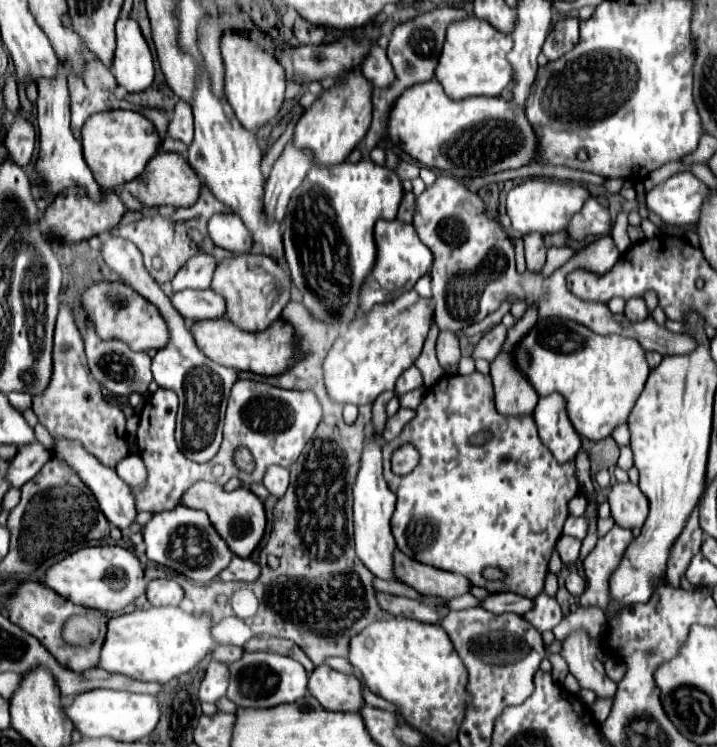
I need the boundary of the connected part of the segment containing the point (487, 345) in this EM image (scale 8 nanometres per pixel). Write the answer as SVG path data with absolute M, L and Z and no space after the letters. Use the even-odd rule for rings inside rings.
M498 324L492 330L488 330L472 348L472 358L484 358L488 362L494 360L494 356L498 356L502 344L504 344L504 336L506 336L506 326Z

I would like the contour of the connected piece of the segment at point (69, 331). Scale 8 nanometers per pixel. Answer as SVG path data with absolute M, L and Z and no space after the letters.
M60 306L58 322L54 330L54 354L52 354L52 378L40 396L34 396L32 410L38 422L46 426L54 440L76 440L88 454L98 458L100 464L116 468L116 464L128 456L126 416L118 406L112 406L102 396L100 384L94 380L84 354L84 342L76 324L74 310Z

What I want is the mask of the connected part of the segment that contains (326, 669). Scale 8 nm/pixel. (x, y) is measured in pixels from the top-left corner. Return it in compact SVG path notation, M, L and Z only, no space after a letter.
M328 664L314 668L308 680L308 692L326 710L358 712L360 706L364 704L360 680L350 674L340 674Z

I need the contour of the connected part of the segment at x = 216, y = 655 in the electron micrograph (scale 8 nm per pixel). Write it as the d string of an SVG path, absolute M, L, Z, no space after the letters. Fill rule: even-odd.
M216 646L212 650L212 658L224 664L232 664L236 660L240 660L240 656L244 654L244 650L240 646Z

